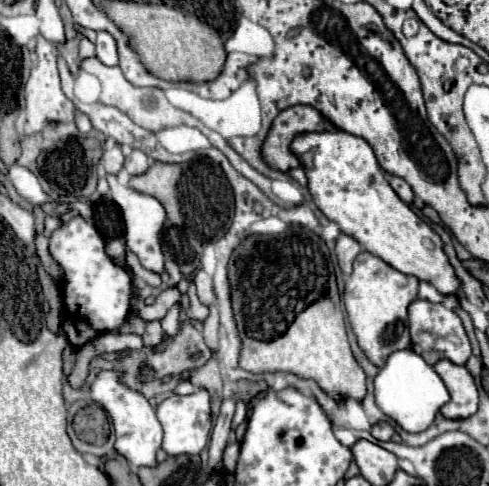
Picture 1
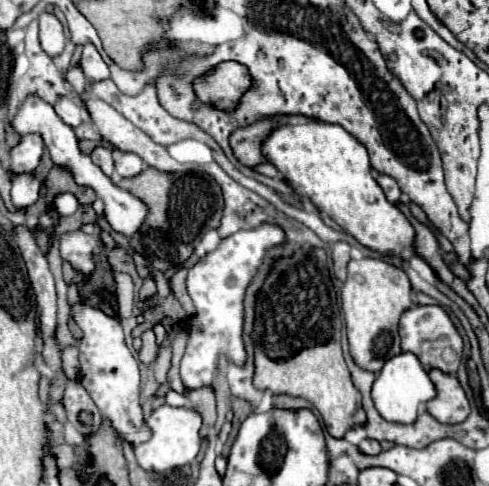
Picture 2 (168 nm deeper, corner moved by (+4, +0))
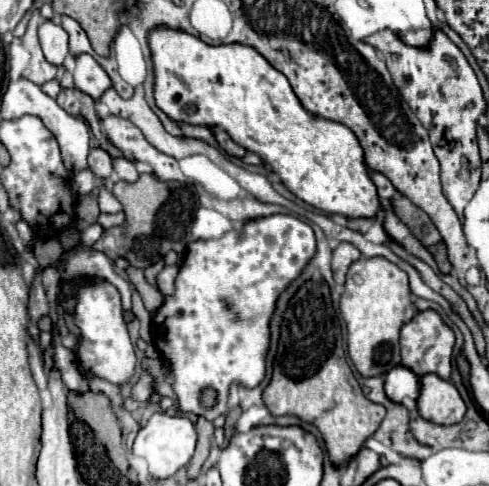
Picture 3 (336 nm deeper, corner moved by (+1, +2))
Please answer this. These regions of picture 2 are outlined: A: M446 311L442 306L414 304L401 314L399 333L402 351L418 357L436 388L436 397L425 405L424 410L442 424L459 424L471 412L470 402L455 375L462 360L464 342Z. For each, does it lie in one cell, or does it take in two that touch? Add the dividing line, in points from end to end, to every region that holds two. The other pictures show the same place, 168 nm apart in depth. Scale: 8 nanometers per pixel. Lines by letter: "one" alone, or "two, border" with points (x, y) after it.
A: two, border (428, 371), (433, 367), (438, 367), (444, 372), (454, 375)

